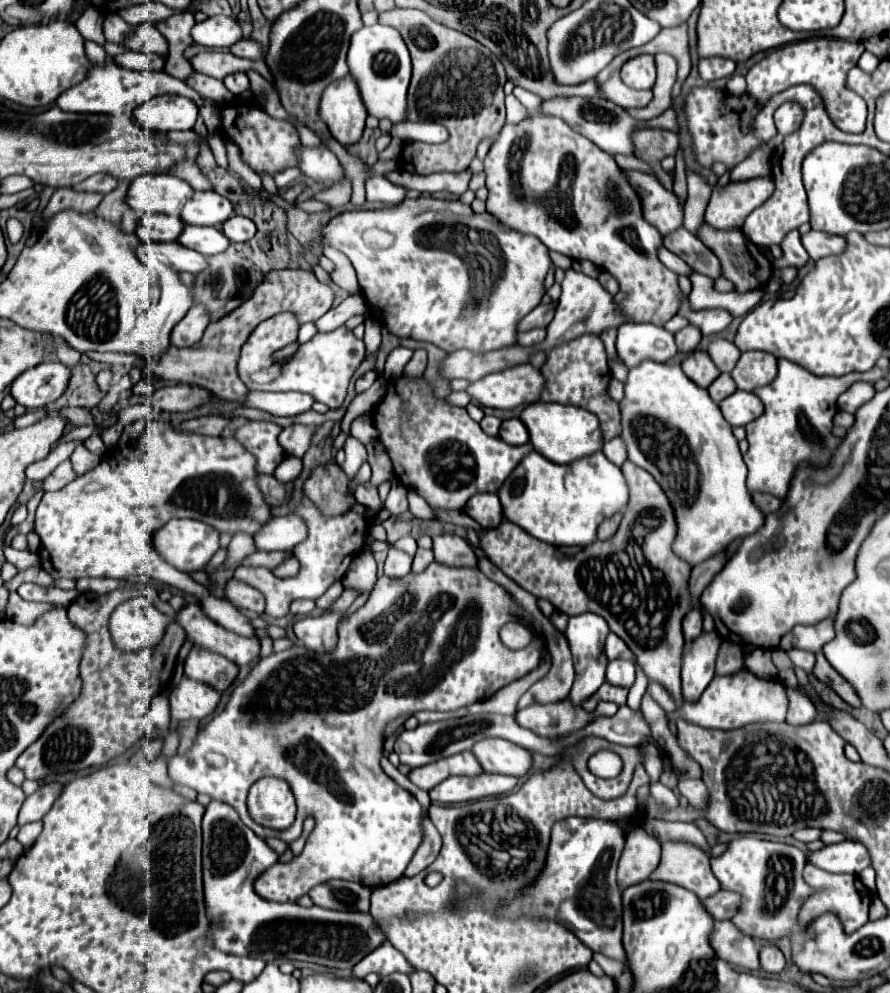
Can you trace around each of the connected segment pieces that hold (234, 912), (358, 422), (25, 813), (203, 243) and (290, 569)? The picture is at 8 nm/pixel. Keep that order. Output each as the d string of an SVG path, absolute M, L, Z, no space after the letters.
M211 801L207 805L203 817L203 891L205 891L207 917L213 923L213 931L211 931L213 947L231 955L263 959L265 963L287 959L287 961L309 961L325 967L337 967L337 969L351 969L365 955L377 949L377 945L387 941L385 933L379 929L377 921L369 913L333 911L323 907L301 907L297 903L275 903L259 897L253 891L253 883L275 861L279 861L279 855L247 825L243 825L243 821L239 819L237 811L231 805L223 801Z
M361 415L351 423L351 435L361 443L371 443L377 439L377 429L371 423L365 423L365 415Z
M43 783L41 789L33 795L29 795L19 811L19 827L31 821L43 819L43 815L53 807L53 801L59 797L63 785L59 783Z
M185 225L185 231L181 233L179 243L183 247L189 247L193 251L199 251L201 255L217 255L229 247L229 239L215 227L193 227Z
M289 557L289 559L285 559L273 573L275 573L277 577L293 577L293 575L297 575L297 571L299 571L297 559L295 559L295 557Z

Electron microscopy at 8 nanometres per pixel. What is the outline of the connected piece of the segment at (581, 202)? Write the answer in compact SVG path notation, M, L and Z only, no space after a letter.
M515 87L513 93L527 107L531 117L519 125L505 125L485 157L489 189L487 211L515 231L539 237L557 253L563 253L571 259L587 259L609 271L619 281L621 291L627 293L627 297L621 301L621 307L633 323L665 325L679 311L681 289L677 285L677 275L669 271L657 257L657 247L663 243L663 237L643 219L641 201L635 189L629 185L625 173L617 167L609 153L575 133L567 123L541 115L541 99L537 95L521 87Z

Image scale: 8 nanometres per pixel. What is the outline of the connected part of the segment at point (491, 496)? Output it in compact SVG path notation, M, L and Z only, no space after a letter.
M477 493L473 495L467 505L465 513L473 517L483 529L493 529L503 521L503 511L499 497L495 493Z

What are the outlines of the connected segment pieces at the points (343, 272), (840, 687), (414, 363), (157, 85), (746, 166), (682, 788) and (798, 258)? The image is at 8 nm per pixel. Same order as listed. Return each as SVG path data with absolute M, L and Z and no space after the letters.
M327 247L327 249L323 251L323 255L329 257L329 259L335 263L335 269L333 269L333 273L331 273L333 283L339 285L341 289L349 291L349 293L355 293L355 291L359 289L359 283L353 281L353 279L355 279L355 273L353 273L353 267L351 267L349 259L347 259L341 251L331 249L331 247Z
M819 651L817 653L817 663L815 663L815 669L813 669L815 677L823 683L827 683L845 703L849 703L851 707L861 707L861 699L857 699L853 687L829 665L829 661L825 659L825 655Z
M415 349L411 361L405 367L405 375L419 377L419 375L423 375L425 367L427 367L427 351L425 349Z
M85 41L85 53L89 57L89 61L93 63L93 69L89 71L87 79L81 81L77 87L67 89L63 95L59 95L57 99L57 107L61 111L67 113L131 113L133 109L137 109L141 103L149 101L151 97L157 95L189 95L193 99L193 103L197 103L197 107L201 109L205 105L205 99L191 87L187 87L181 79L175 79L171 75L167 75L165 71L129 71L123 67L117 67L115 63L109 63L109 55L103 51L101 45L93 43L93 41Z
M763 143L763 147L753 151L753 155L749 155L749 159L745 159L745 163L737 163L737 167L733 167L731 179L741 181L741 179L767 175L769 173L769 153L771 153L769 145Z
M679 779L679 795L683 795L693 807L705 807L709 801L709 791L703 779Z
M793 229L785 235L781 249L783 249L783 257L773 261L775 269L785 269L785 267L797 267L799 269L809 261L809 255L807 255L805 247L801 245L801 237L799 237L797 229Z

